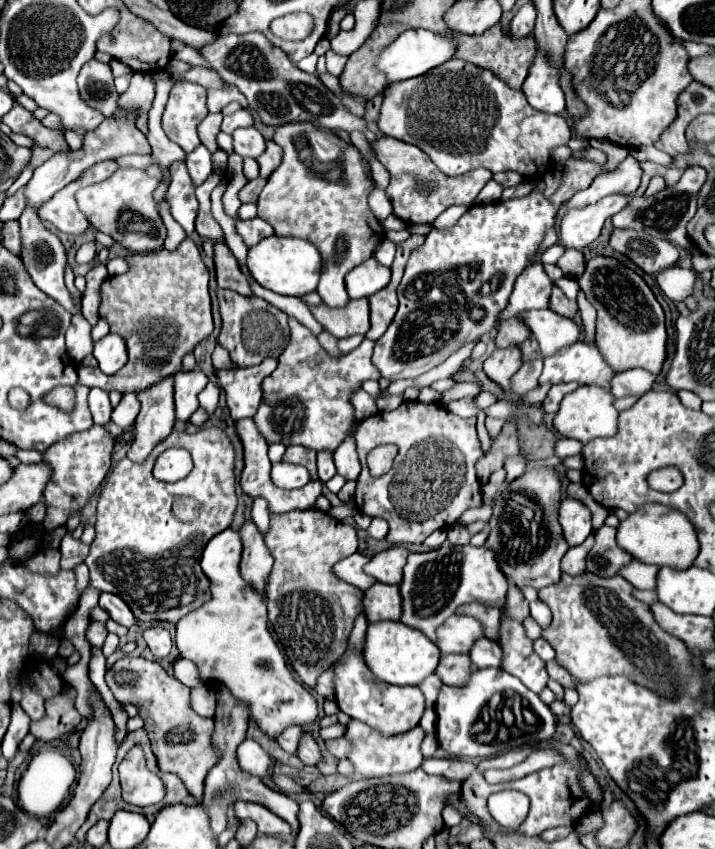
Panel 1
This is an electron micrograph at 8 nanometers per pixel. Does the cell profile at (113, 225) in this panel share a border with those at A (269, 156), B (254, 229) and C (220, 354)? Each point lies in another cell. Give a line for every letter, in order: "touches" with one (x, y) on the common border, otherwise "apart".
A: apart
B: apart
C: apart

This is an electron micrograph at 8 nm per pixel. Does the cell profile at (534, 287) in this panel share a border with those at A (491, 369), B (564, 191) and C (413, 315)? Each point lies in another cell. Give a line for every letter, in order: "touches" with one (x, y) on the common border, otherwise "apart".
A: apart
B: apart
C: touches (512, 289)

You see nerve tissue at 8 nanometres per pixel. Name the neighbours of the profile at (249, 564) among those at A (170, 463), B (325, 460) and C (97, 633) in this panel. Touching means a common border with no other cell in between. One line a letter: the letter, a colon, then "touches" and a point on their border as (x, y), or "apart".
A: apart
B: apart
C: apart

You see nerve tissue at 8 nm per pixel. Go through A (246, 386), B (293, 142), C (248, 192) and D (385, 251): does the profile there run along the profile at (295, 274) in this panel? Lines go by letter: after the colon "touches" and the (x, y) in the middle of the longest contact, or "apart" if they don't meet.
A: apart
B: touches (313, 245)
C: apart
D: apart

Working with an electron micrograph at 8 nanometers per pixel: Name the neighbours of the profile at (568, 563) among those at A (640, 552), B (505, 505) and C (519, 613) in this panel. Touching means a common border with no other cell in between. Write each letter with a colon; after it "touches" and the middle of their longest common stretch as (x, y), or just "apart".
A: apart
B: touches (561, 559)
C: apart

